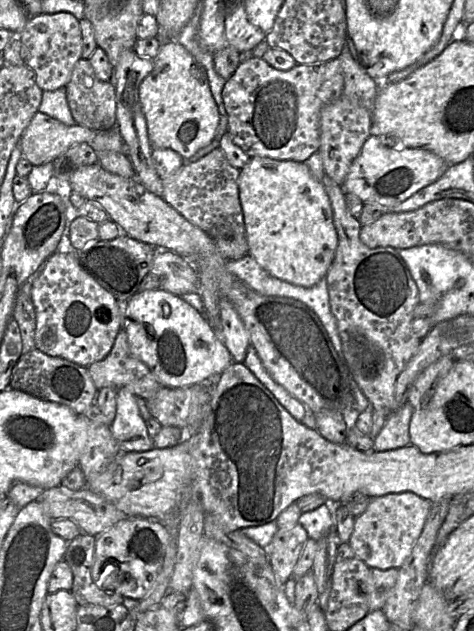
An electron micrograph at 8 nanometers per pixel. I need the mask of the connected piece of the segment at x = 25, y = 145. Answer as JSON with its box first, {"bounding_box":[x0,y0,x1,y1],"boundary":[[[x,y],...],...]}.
{"bounding_box":[19,111,97,166],"boundary":[[[37,111],[23,131],[19,147],[24,156],[33,166],[54,161],[70,147],[90,144],[97,131],[78,123],[68,126],[62,122]]]}

